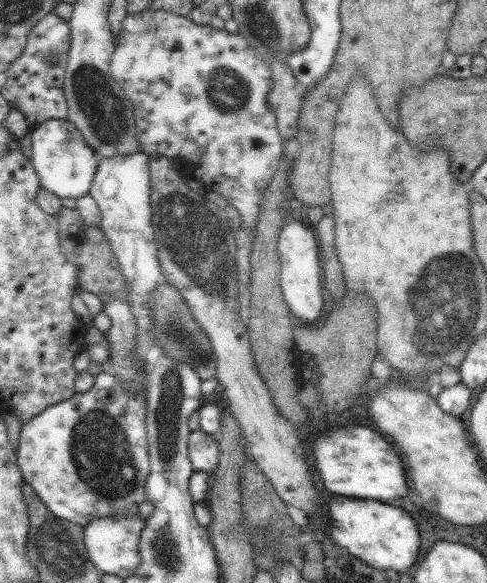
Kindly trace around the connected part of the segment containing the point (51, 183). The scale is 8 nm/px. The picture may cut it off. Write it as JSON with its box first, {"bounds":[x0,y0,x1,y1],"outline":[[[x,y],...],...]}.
{"bounds":[30,118,98,199],"outline":[[[51,118],[40,123],[30,132],[32,137],[31,165],[35,168],[41,187],[58,195],[61,199],[88,195],[98,162],[94,158],[94,149],[86,143],[83,134],[68,119]]]}

